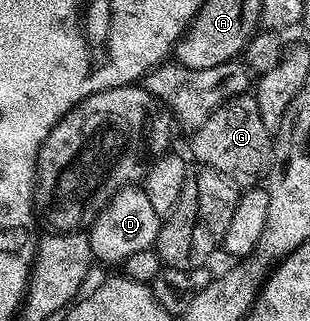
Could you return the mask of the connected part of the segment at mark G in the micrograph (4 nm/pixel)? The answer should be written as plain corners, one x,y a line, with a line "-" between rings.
253,94
237,95
221,103
208,117
208,121
204,121
204,125
200,125
200,129
193,132
192,139
197,162
203,167
216,169
239,188
249,189
255,186
261,180
258,178
261,175
263,178
269,172
272,162
272,133
264,129
264,120
260,117
260,105
256,105

